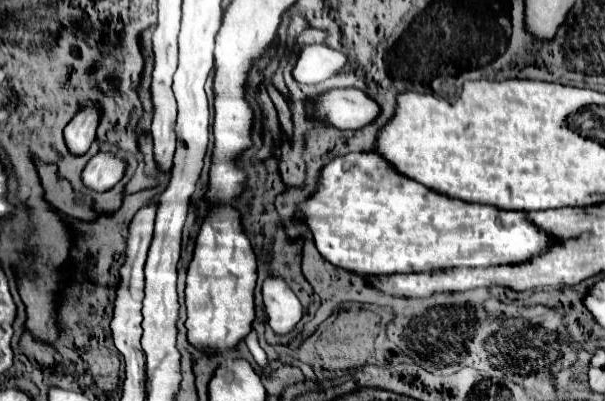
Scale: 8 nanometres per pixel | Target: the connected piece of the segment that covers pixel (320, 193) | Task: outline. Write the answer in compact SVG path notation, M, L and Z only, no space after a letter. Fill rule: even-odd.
M377 151L349 153L329 161L323 167L317 193L301 205L301 213L313 231L319 253L333 265L359 275L397 275L449 271L455 267L515 265L531 261L533 257L551 251L555 245L555 237L525 219L525 213L503 211L481 203L467 203L431 191L429 187L423 187L421 183L395 171L395 167Z

